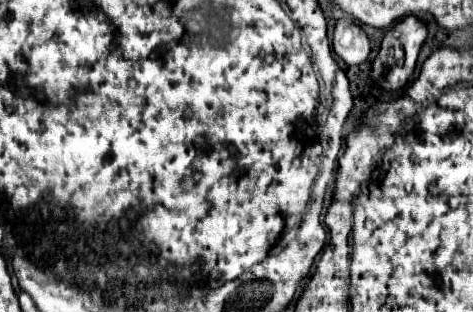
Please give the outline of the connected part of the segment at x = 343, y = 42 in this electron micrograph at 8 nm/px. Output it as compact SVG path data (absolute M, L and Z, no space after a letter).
M341 19L337 21L335 27L335 37L333 37L333 51L351 67L351 65L361 65L367 61L371 43L367 33L355 25L353 21Z

